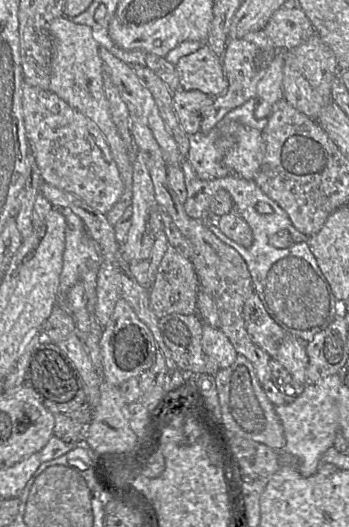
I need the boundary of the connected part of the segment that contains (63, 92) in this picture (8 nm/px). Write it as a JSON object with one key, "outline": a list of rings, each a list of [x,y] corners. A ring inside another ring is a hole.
{"outline":[[[64,16],[53,20],[50,33],[53,56],[49,91],[89,118],[101,130],[120,174],[123,180],[126,180],[126,193],[123,195],[123,200],[126,205],[130,206],[132,202],[133,165],[129,152],[111,118],[109,104],[104,94],[102,76],[104,63],[99,56],[100,45],[93,38],[92,29],[89,26],[76,24]]]}

